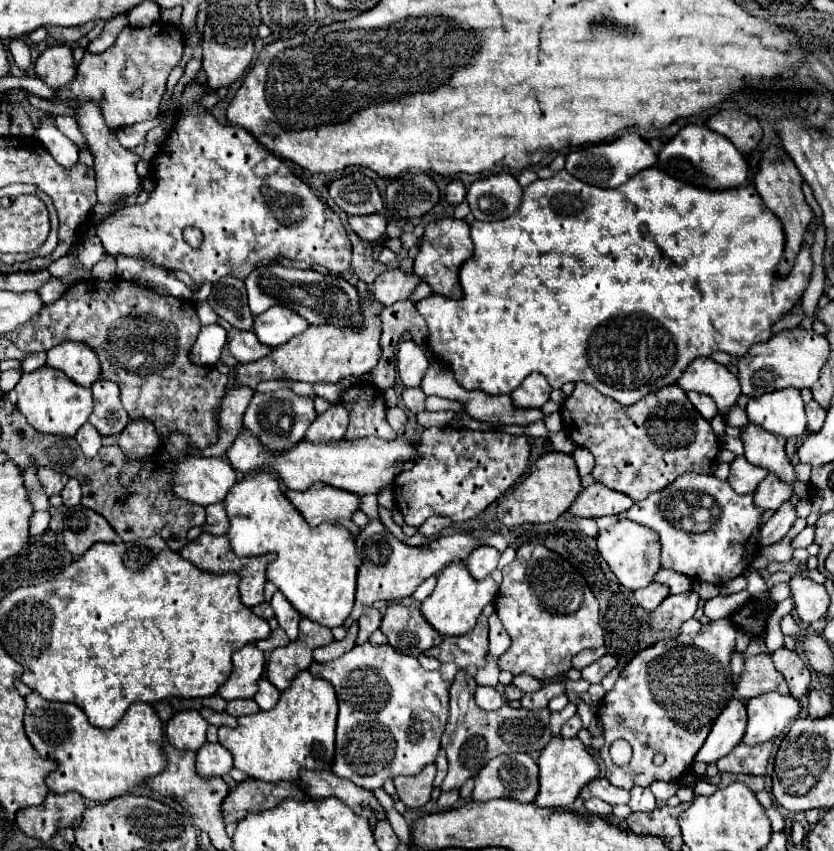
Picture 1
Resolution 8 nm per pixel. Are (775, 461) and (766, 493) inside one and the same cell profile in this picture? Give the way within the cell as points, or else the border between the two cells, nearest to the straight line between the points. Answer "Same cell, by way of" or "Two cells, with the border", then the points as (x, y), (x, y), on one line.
Two cells, with the border (768, 473), (774, 474), (779, 480), (782, 480), (784, 483), (790, 484), (792, 486), (794, 495)

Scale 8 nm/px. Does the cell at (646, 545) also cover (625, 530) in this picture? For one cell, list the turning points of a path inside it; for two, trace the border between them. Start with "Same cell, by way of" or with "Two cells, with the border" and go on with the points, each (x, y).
Same cell, by way of (635, 542)

